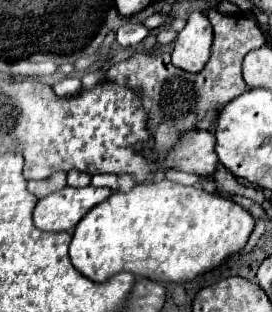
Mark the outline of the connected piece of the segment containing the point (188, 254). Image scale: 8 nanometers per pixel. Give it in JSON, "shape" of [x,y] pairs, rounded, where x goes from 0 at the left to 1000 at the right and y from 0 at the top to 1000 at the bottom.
{"shape":[[[618,574],[588,587],[507,587],[471,619],[412,619],[382,651],[324,676],[324,689],[272,734],[257,830],[265,849],[331,901],[397,901],[412,881],[471,869],[581,907],[669,907],[779,869],[831,824],[875,811],[934,740],[934,721],[941,702],[912,670],[809,631],[801,619],[765,619],[728,599],[676,599]]]}

